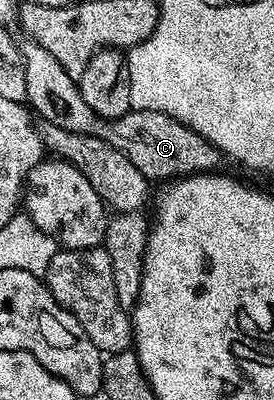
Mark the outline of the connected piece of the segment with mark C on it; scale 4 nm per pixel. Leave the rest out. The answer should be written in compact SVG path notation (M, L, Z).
M31 39L21 40L19 48L25 71L26 101L31 112L68 132L104 140L111 148L126 155L148 182L167 183L178 177L190 177L193 173L206 173L215 170L219 166L216 164L222 161L222 154L216 146L162 111L131 108L126 115L107 121L90 111L82 99L79 84L68 76L62 63L58 63L50 51Z

